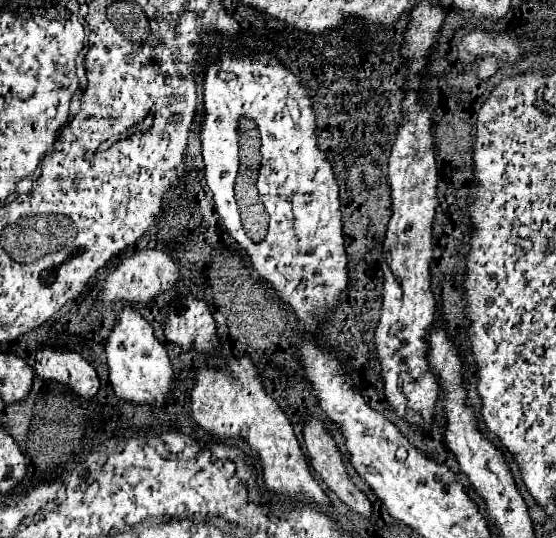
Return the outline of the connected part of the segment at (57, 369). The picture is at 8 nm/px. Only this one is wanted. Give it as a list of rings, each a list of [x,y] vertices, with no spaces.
[[[44,347],[36,355],[34,373],[42,381],[56,381],[70,387],[72,391],[80,391],[80,395],[76,397],[82,399],[94,399],[100,389],[96,371],[78,353],[52,351]]]

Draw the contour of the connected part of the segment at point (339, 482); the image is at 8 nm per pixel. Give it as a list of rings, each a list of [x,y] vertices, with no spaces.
[[[310,419],[304,425],[304,443],[310,455],[310,465],[322,477],[322,481],[338,495],[342,503],[346,503],[356,515],[362,519],[372,519],[372,505],[368,497],[348,479],[346,469],[342,465],[340,453],[326,433],[324,423],[318,419]]]

